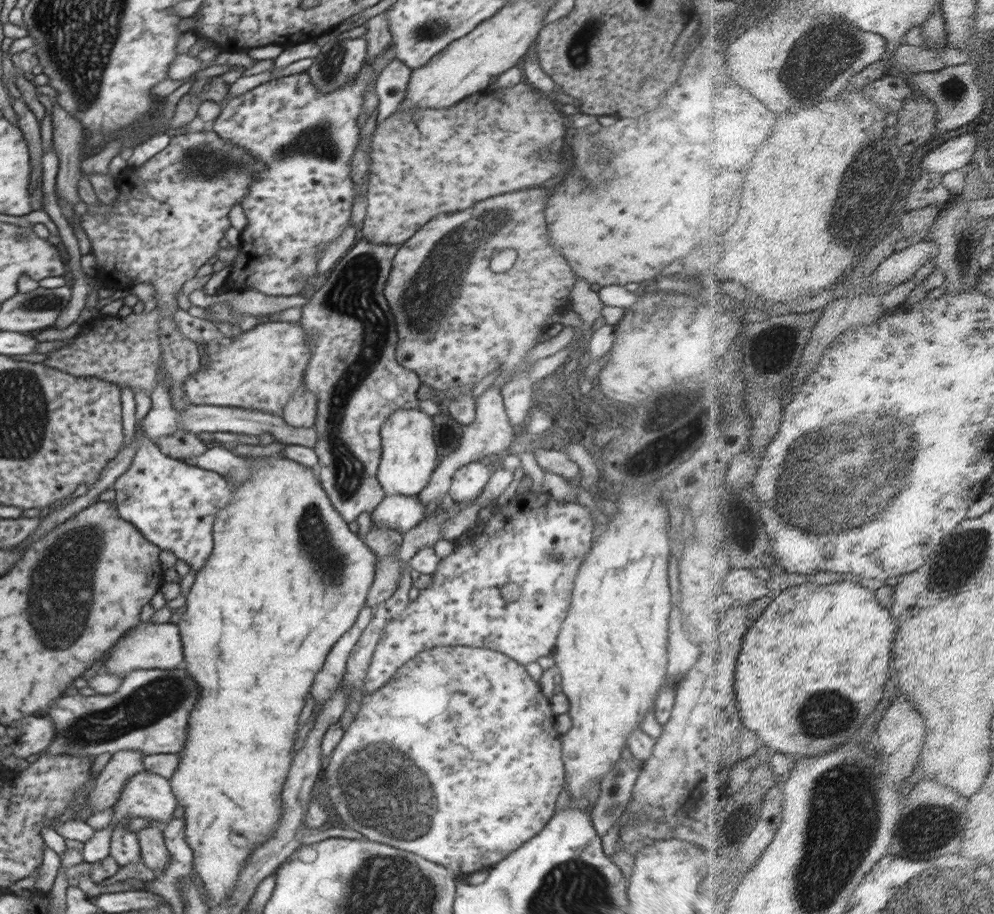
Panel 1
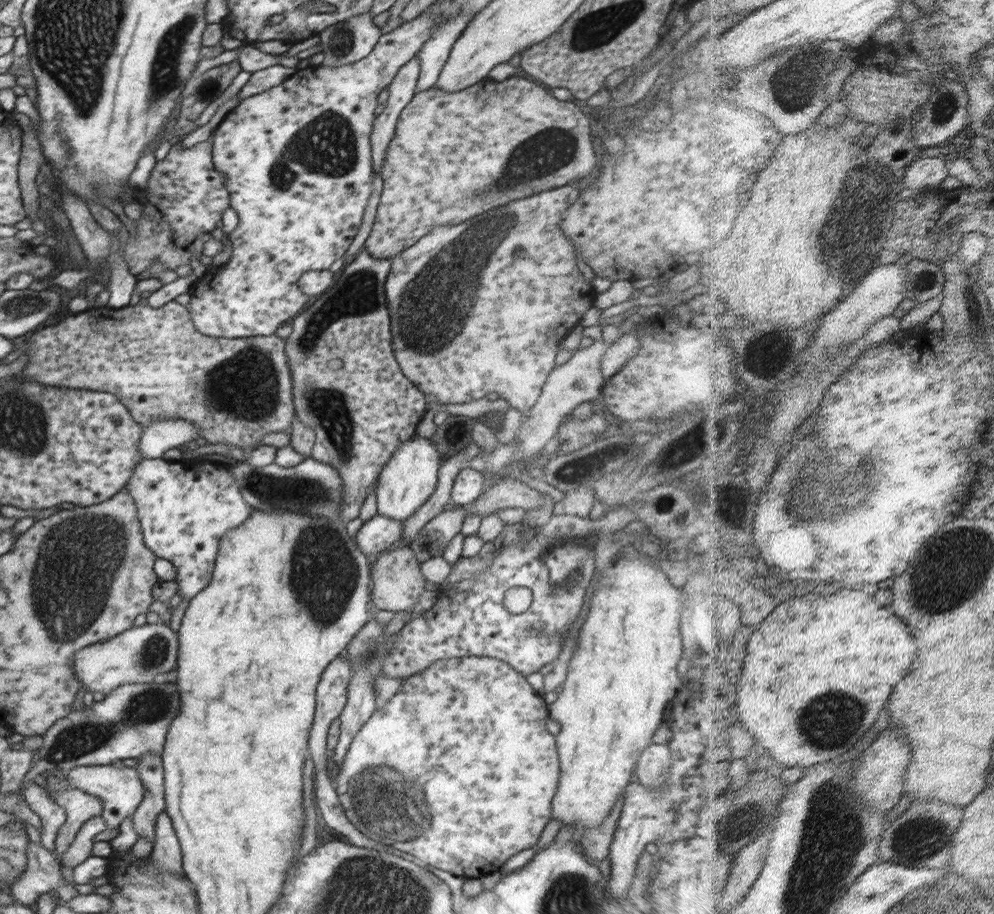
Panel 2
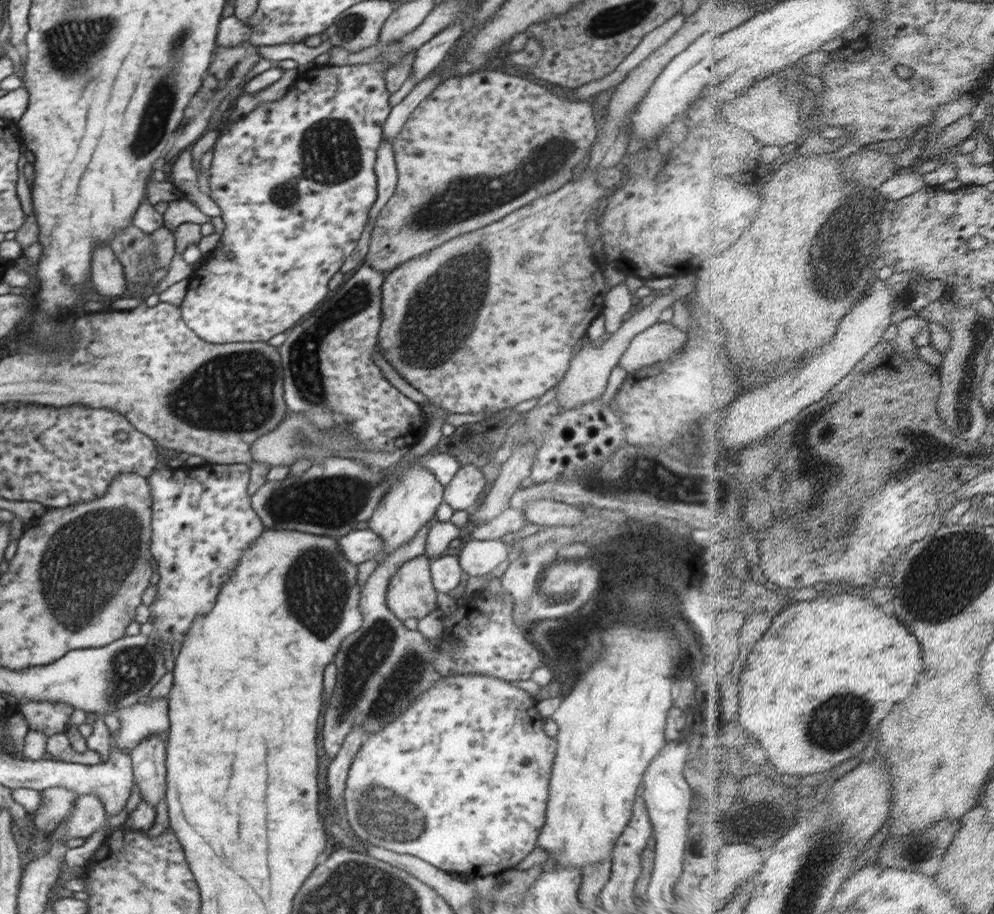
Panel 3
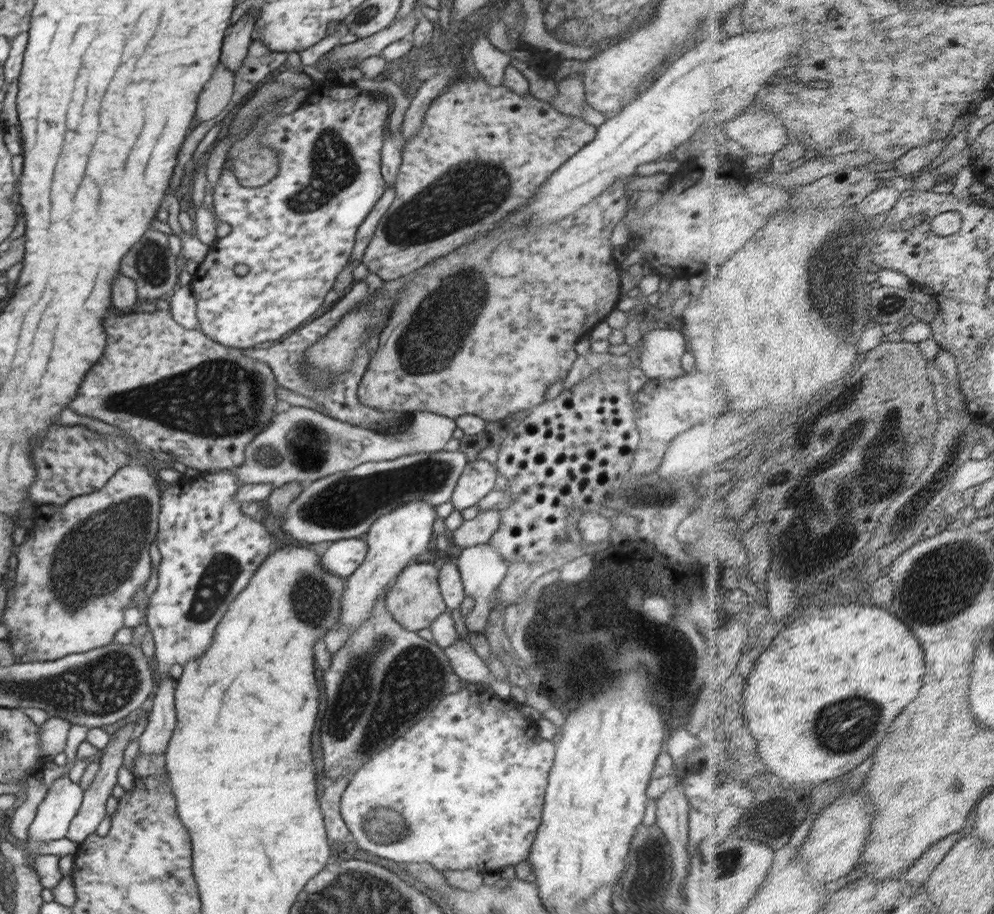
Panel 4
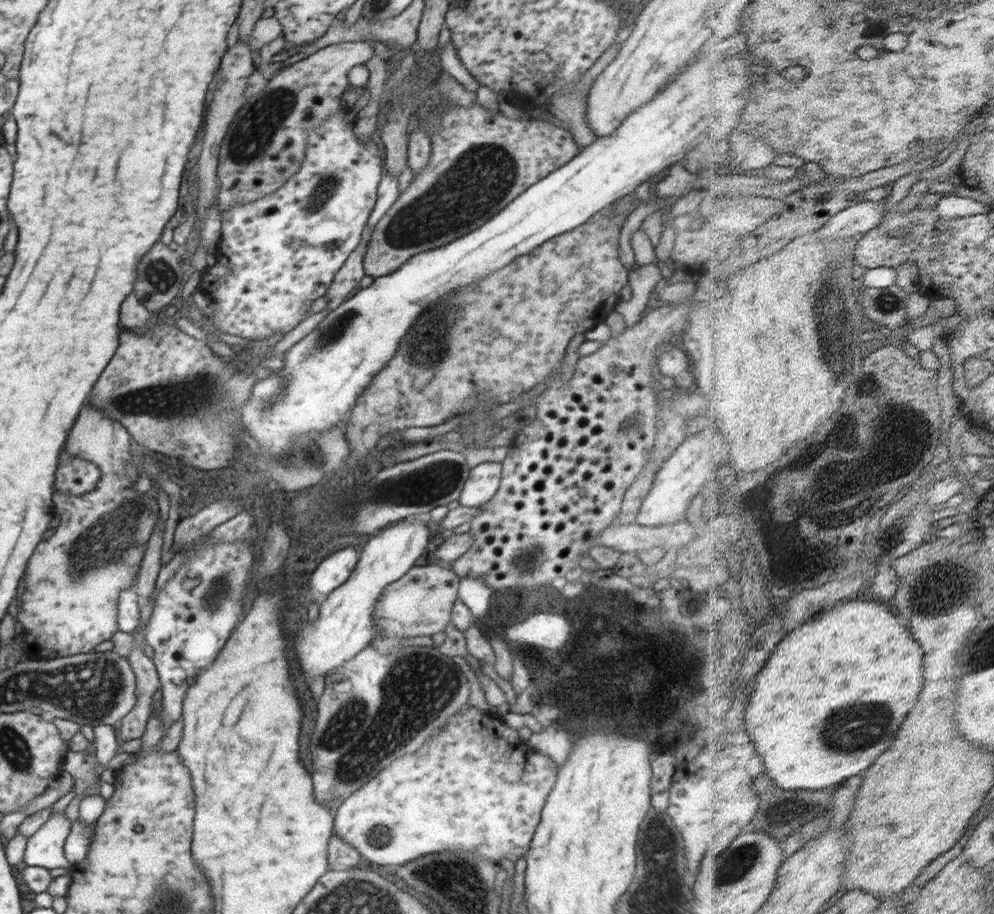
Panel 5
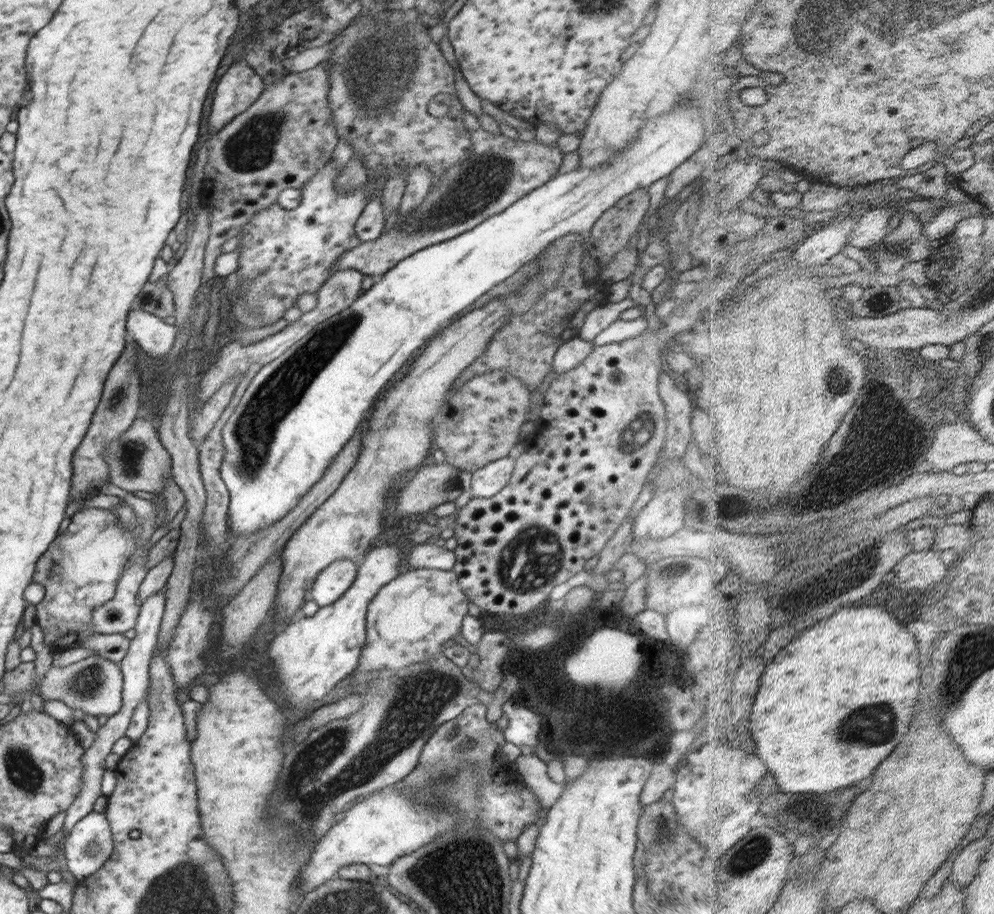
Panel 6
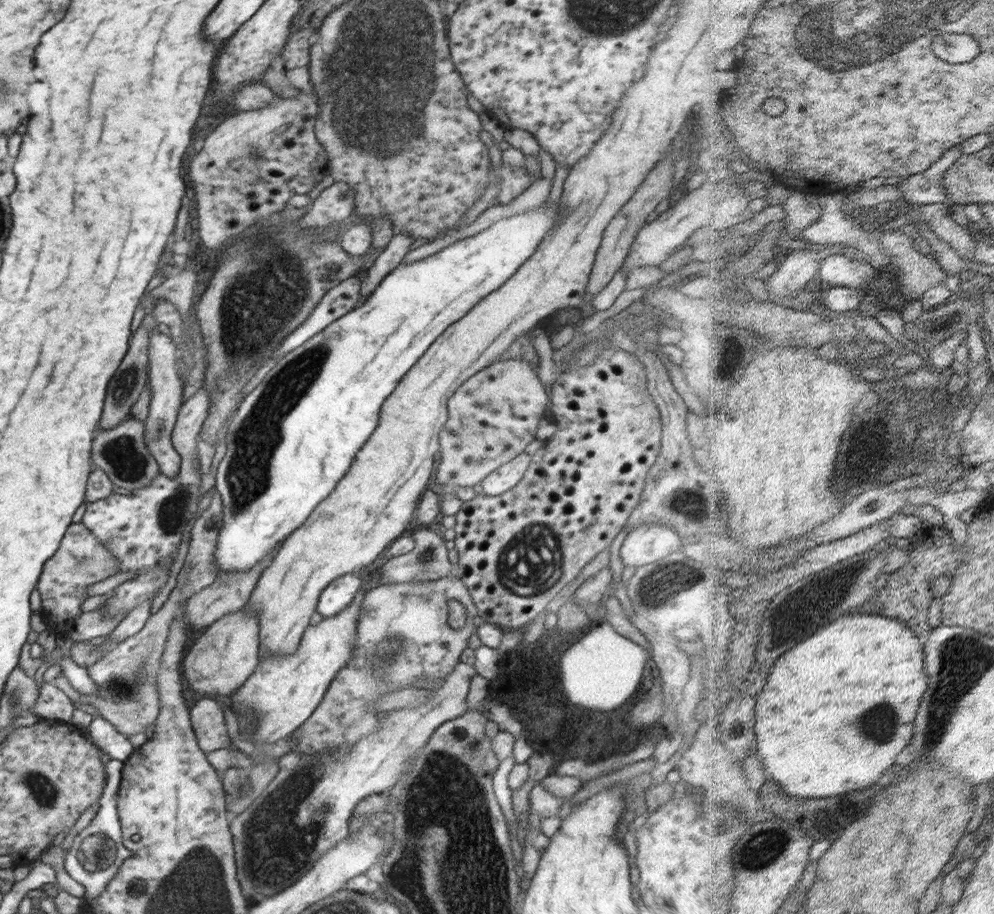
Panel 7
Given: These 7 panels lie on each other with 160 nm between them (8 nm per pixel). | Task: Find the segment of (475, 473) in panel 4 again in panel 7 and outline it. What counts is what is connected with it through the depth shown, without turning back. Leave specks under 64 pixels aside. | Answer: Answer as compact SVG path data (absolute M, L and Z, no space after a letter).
M523 453L514 458L514 460L503 464L480 482L482 485L482 494L498 496L515 487L526 474L530 463L531 456Z

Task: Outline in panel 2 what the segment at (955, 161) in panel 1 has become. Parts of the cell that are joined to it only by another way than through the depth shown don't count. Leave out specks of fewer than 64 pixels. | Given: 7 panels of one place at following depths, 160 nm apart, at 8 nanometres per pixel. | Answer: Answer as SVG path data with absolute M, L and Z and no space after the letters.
M943 154L917 158L904 176L906 188L926 189L932 186L939 189L950 174L949 162L950 160L946 160Z

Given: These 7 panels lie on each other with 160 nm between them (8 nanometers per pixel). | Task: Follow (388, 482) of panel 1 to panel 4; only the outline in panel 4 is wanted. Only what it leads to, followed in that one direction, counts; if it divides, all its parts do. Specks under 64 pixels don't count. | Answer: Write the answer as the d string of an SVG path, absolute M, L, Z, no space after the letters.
M414 500L407 502L390 513L376 519L367 532L368 552L362 564L345 580L341 596L341 611L338 626L348 626L351 635L363 622L369 620L379 596L387 590L387 586L397 579L397 576L415 558L427 550L432 538L436 508L429 502Z

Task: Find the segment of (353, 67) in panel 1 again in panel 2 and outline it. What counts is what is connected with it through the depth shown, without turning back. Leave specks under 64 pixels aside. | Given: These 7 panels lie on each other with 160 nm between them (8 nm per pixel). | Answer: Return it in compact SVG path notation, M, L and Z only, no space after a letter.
M370 11L351 15L322 30L318 34L324 54L320 65L337 67L368 56L382 36L372 18Z

